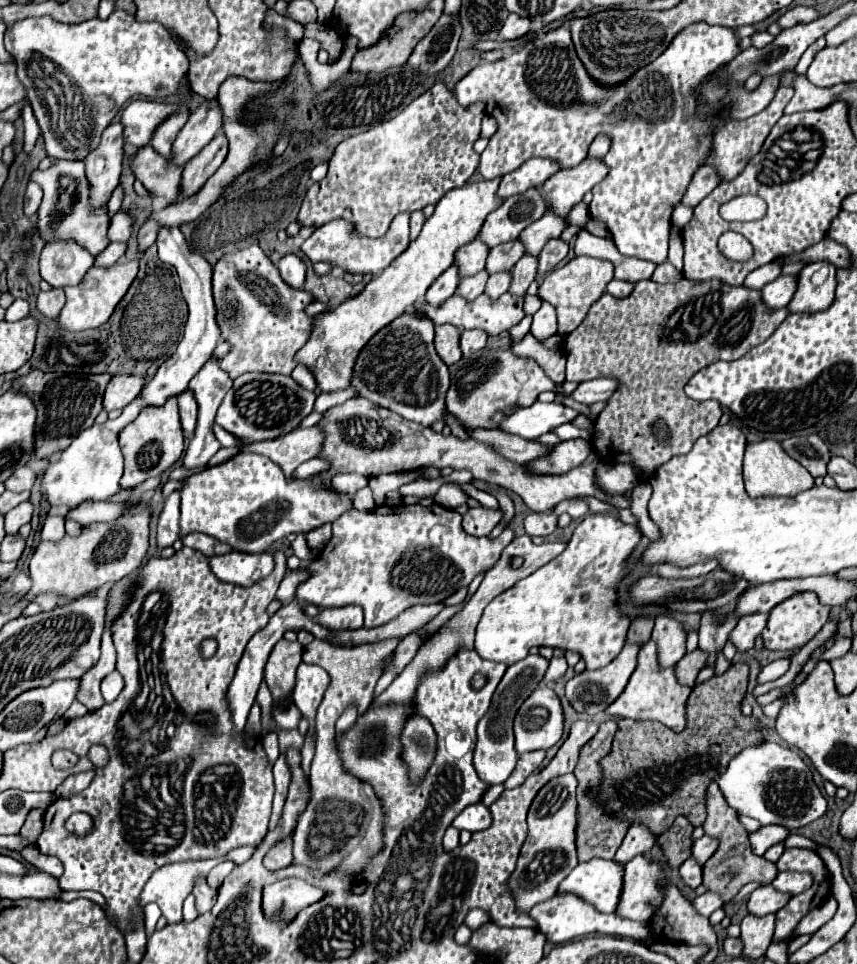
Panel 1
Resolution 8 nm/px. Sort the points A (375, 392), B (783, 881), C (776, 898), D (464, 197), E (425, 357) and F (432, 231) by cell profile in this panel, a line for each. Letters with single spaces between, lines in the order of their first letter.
A E
B
C
D F

